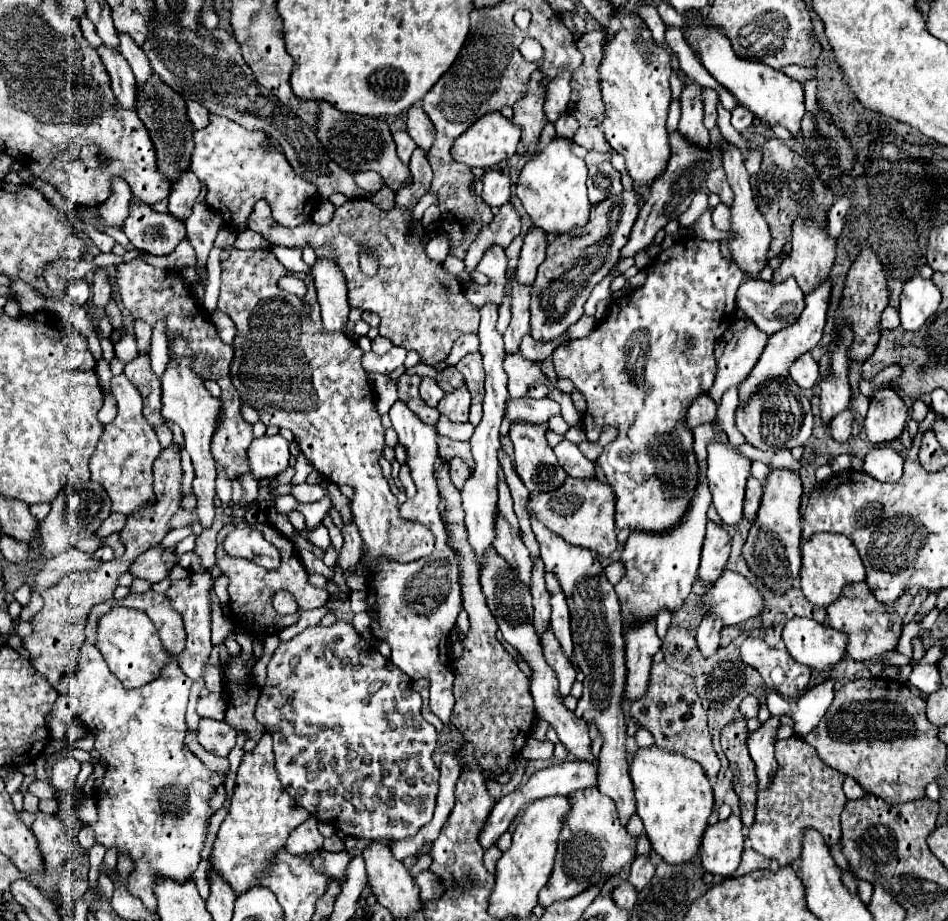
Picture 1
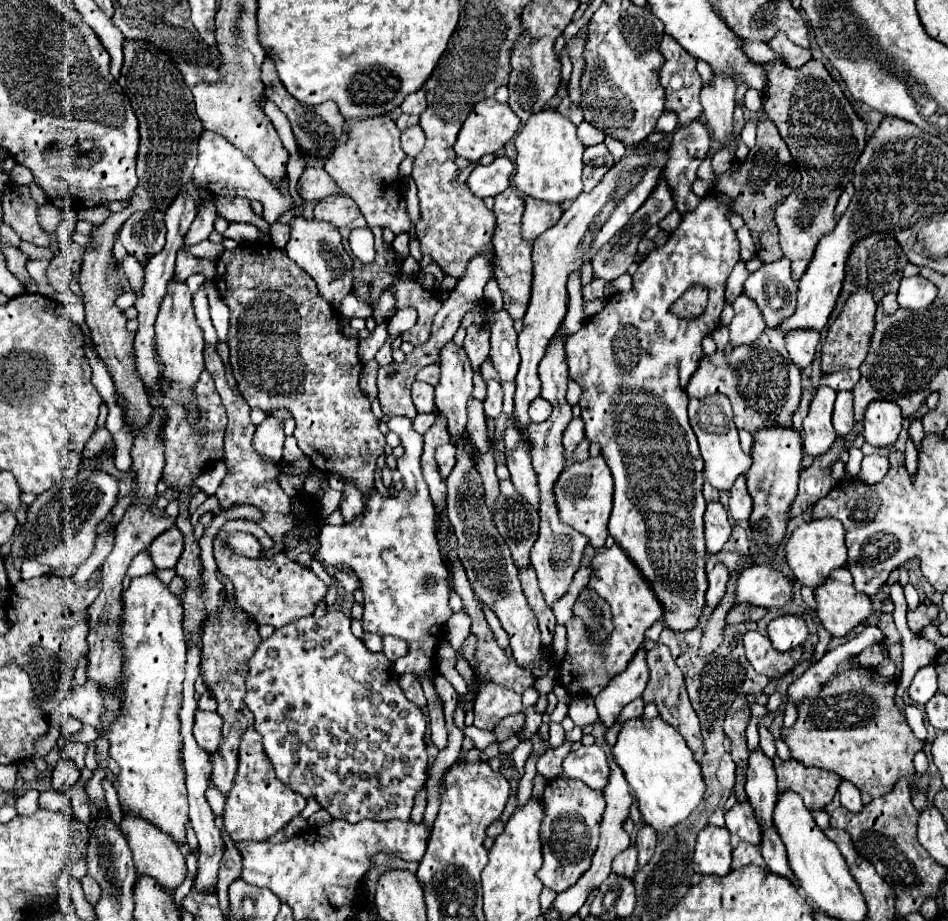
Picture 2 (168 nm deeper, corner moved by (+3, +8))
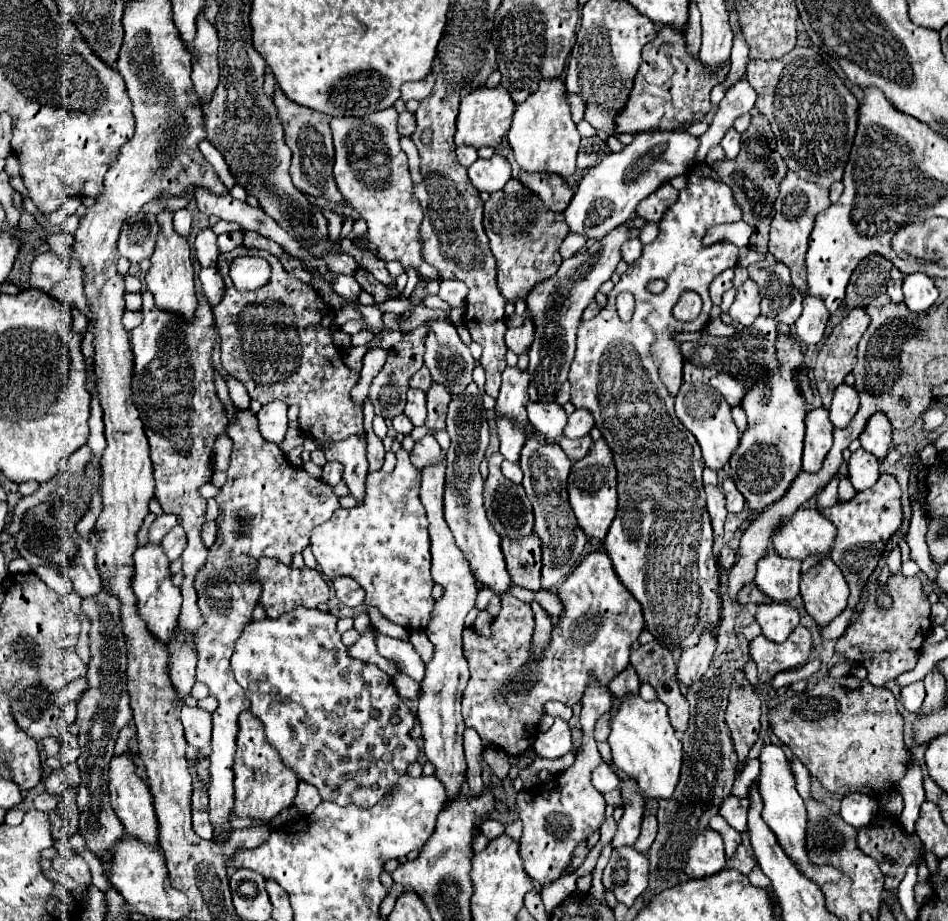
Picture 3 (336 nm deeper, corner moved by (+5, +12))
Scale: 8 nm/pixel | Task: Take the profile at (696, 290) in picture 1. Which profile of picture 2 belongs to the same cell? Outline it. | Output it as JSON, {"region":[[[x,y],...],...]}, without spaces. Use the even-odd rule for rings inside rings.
{"region":[[[712,189],[700,201],[700,205],[694,211],[682,215],[682,223],[668,237],[668,241],[662,247],[652,249],[646,255],[646,259],[640,261],[640,267],[638,267],[638,271],[632,277],[634,279],[632,289],[628,293],[614,293],[614,295],[610,295],[608,301],[606,301],[606,305],[604,305],[604,309],[598,315],[592,315],[578,333],[574,333],[574,335],[570,335],[566,339],[568,373],[570,373],[570,379],[574,379],[582,387],[580,407],[582,407],[582,421],[586,425],[584,435],[586,435],[588,441],[600,445],[602,457],[606,459],[606,463],[608,463],[608,467],[612,471],[612,477],[614,477],[614,509],[612,509],[610,525],[608,525],[610,535],[632,557],[632,561],[640,567],[642,575],[646,579],[650,579],[650,583],[652,583],[652,587],[656,591],[656,597],[664,605],[664,623],[670,629],[674,629],[674,631],[686,631],[686,629],[692,629],[698,623],[698,615],[702,613],[702,607],[704,607],[704,593],[708,589],[708,581],[706,581],[706,573],[704,573],[704,553],[706,553],[706,549],[704,549],[702,515],[704,515],[704,509],[706,509],[706,501],[702,497],[702,457],[700,457],[700,451],[698,451],[696,435],[694,435],[694,431],[690,427],[690,421],[688,421],[688,395],[680,387],[680,357],[678,357],[678,349],[688,349],[688,347],[696,349],[696,347],[700,347],[702,339],[706,335],[710,335],[720,325],[720,313],[722,313],[724,303],[726,303],[726,297],[724,297],[726,279],[728,279],[728,275],[732,273],[734,265],[740,259],[740,245],[738,245],[738,239],[736,239],[734,229],[728,223],[728,211],[730,211],[730,199],[726,199],[722,193],[718,193],[716,189]],[[694,285],[702,285],[702,287],[708,289],[708,305],[706,305],[706,311],[702,315],[694,317],[694,319],[680,319],[678,321],[676,313],[670,313],[668,309],[672,309],[672,303],[676,299],[680,299]]]}

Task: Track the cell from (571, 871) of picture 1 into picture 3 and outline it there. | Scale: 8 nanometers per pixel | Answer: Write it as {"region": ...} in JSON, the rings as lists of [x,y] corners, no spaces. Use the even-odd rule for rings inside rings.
{"region":[[[590,679],[580,703],[582,703],[582,711],[580,711],[582,745],[578,747],[574,765],[544,785],[536,785],[532,789],[520,791],[518,801],[516,801],[520,819],[524,825],[524,833],[520,839],[520,857],[522,857],[526,873],[540,885],[554,883],[568,867],[574,847],[582,839],[590,837],[590,833],[596,831],[604,821],[606,801],[602,793],[592,787],[590,775],[594,767],[602,763],[602,757],[594,741],[594,725],[600,715],[610,711],[612,693],[608,687],[600,685],[596,679]]]}

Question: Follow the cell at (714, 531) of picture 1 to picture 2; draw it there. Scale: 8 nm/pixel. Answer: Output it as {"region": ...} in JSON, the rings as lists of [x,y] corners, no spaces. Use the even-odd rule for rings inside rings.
{"region":[[[708,503],[704,513],[704,537],[706,537],[706,553],[716,555],[730,537],[730,521],[722,503]]]}

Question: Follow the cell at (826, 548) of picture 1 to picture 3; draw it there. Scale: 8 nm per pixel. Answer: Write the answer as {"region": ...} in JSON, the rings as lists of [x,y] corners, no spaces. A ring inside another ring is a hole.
{"region":[[[798,509],[790,519],[782,519],[772,535],[772,547],[780,557],[804,561],[808,555],[828,555],[836,537],[836,527],[818,509]]]}

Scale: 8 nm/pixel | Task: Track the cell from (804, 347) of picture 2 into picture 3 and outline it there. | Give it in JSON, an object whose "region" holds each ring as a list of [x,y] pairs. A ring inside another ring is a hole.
{"region":[[[804,295],[802,305],[804,305],[802,315],[796,321],[796,337],[804,345],[816,345],[824,335],[824,327],[828,323],[830,313],[826,311],[826,305],[822,303],[822,299],[814,295]]]}

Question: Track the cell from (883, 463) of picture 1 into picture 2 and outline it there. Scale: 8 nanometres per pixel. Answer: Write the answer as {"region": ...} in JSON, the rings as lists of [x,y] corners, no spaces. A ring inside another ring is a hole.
{"region":[[[866,455],[858,479],[864,483],[878,483],[888,473],[888,469],[890,469],[890,461],[886,455]]]}

